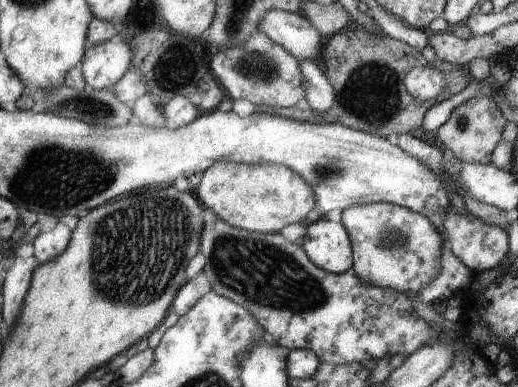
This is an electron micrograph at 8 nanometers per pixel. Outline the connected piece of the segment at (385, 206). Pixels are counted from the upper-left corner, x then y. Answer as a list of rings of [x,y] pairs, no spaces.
[[[370,203],[345,208],[341,223],[352,238],[353,271],[364,284],[409,296],[419,294],[442,270],[443,234],[422,213],[392,203]]]

